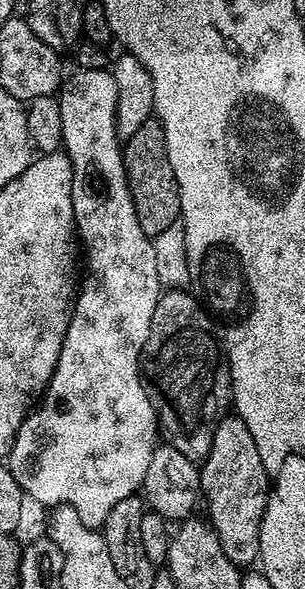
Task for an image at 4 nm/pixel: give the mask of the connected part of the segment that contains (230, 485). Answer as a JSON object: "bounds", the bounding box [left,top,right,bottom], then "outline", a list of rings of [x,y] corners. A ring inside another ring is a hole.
{"bounds":[199,414,269,568],"outline":[[[235,414],[224,415],[218,422],[213,434],[213,447],[200,465],[199,473],[200,493],[203,502],[207,504],[207,520],[214,528],[218,543],[225,556],[229,557],[235,566],[247,568],[251,562],[259,557],[260,550],[260,524],[263,519],[264,508],[267,506],[269,493],[269,475],[264,465],[261,464],[261,456],[258,455],[257,444],[253,441],[244,422]]]}

